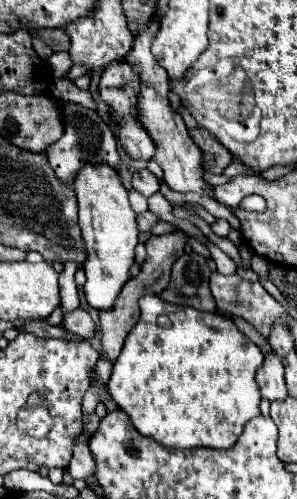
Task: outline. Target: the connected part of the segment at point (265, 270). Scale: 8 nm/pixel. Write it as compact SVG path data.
M253 254L251 259L251 269L253 269L261 279L269 279L269 263L267 259Z

